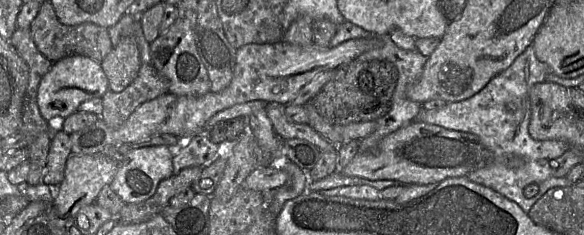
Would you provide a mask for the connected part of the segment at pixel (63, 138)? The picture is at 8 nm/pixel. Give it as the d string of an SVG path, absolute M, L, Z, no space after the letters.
M63 130L52 131L52 139L42 183L58 187L65 173L68 157L71 155L70 137Z

